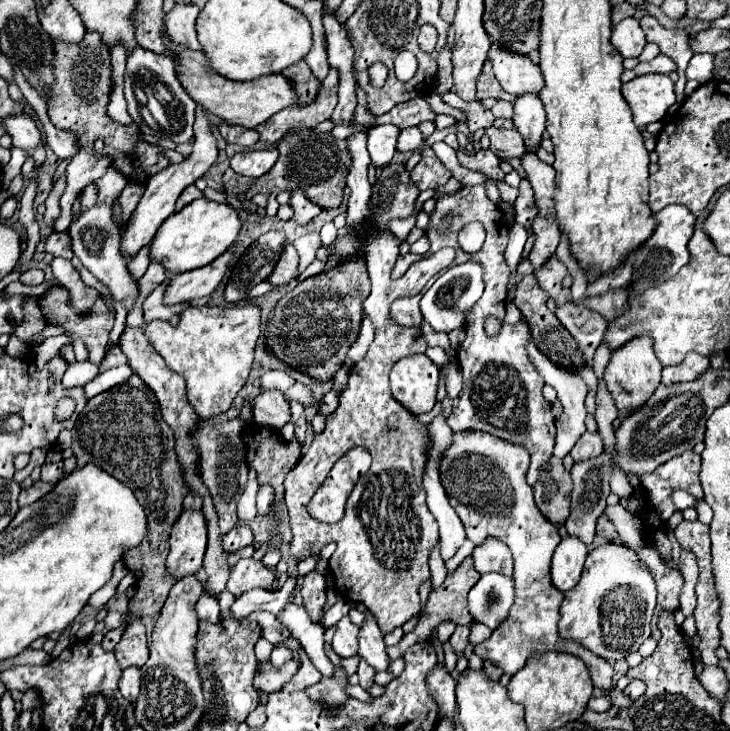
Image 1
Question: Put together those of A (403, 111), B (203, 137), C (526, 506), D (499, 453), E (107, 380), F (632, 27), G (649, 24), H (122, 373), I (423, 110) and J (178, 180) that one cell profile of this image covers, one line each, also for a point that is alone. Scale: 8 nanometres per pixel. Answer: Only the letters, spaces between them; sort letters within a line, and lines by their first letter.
A I
B J
C D
E H
F
G

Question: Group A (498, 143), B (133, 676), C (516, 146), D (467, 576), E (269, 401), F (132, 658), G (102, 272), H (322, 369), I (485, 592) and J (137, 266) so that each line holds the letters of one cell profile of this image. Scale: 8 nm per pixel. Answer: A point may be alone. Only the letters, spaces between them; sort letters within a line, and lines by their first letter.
A C
B
D
E
F
G
H
I
J

